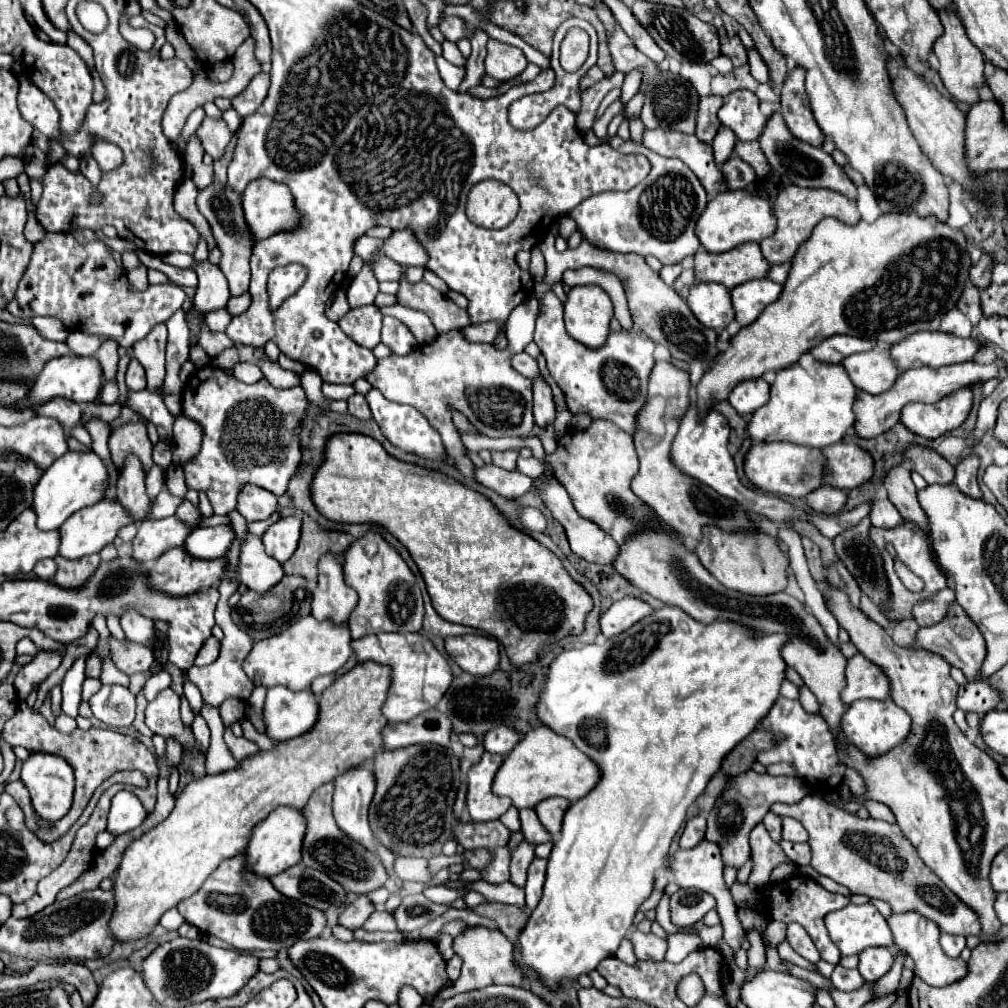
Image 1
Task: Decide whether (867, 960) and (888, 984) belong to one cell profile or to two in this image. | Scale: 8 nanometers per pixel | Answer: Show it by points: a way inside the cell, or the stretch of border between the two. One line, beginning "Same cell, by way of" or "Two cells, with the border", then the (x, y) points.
Two cells, with the border (872, 984), (874, 984), (875, 981), (881, 979), (883, 975), (886, 975), (891, 970), (891, 967), (894, 965), (894, 955)

